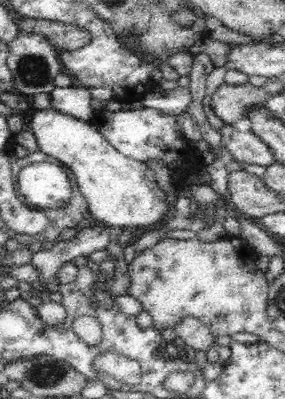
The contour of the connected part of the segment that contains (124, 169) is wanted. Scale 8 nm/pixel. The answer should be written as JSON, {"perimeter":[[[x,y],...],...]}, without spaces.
{"perimeter":[[[49,108],[35,111],[30,128],[39,151],[62,163],[75,175],[88,204],[90,220],[106,226],[143,229],[167,217],[167,197],[159,189],[153,171],[143,160],[131,159],[117,151],[94,124]]]}

